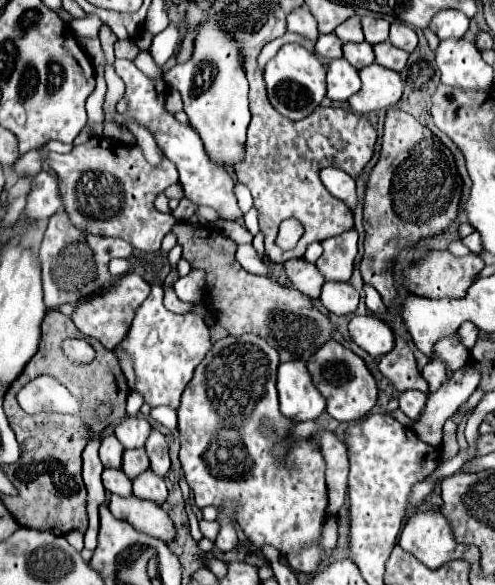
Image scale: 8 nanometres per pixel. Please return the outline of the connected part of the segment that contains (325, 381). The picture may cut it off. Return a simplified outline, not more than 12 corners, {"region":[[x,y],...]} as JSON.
{"region":[[324,343],[308,373],[336,421],[370,413],[378,387],[362,357]]}

